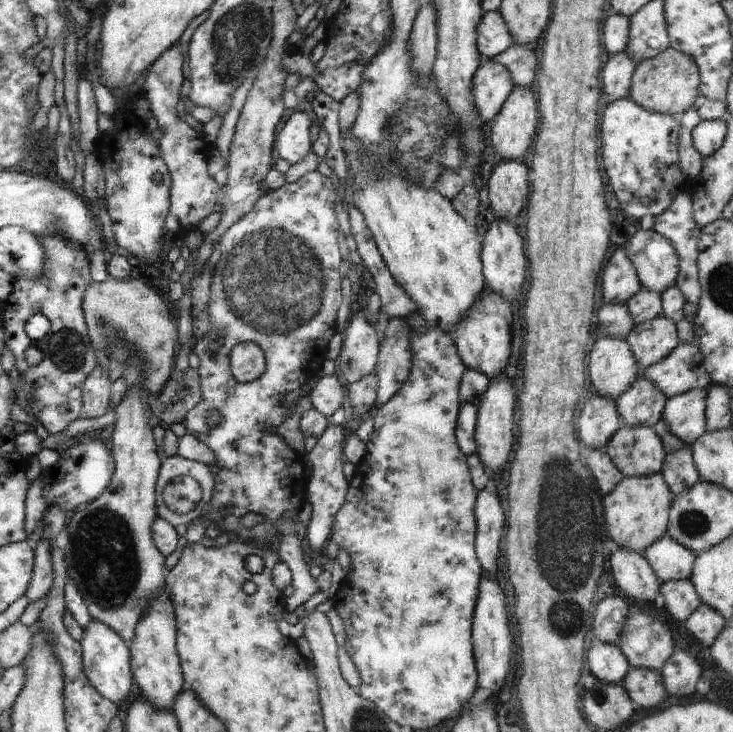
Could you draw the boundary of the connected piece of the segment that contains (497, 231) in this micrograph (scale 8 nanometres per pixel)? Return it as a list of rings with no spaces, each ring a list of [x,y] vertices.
[[[502,217],[496,218],[484,233],[482,242],[481,263],[485,284],[490,286],[495,293],[503,296],[507,301],[516,298],[522,290],[524,278],[526,278],[526,258],[524,258],[524,244],[520,234],[514,228],[514,222],[510,224]]]

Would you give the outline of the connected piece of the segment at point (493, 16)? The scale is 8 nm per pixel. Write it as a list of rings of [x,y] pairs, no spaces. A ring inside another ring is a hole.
[[[499,11],[483,13],[477,26],[477,47],[482,56],[493,59],[515,42]]]

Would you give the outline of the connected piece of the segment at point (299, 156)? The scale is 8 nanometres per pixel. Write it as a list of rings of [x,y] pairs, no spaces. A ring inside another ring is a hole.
[[[294,110],[276,136],[275,148],[278,149],[280,158],[291,165],[301,163],[306,158],[313,143],[309,137],[311,124],[310,117],[304,111]]]

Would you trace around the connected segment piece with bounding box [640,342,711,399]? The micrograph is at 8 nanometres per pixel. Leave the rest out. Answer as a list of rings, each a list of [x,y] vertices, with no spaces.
[[[696,342],[679,344],[665,359],[651,367],[640,371],[666,399],[688,393],[692,389],[707,389],[711,383],[706,369],[702,364],[702,355]]]

